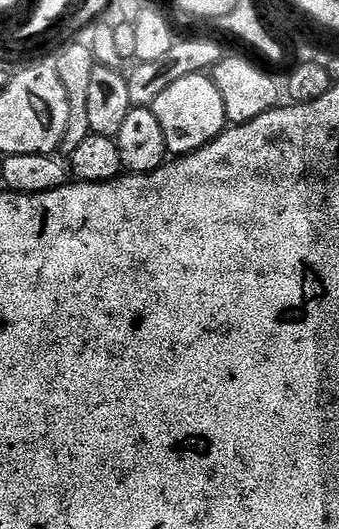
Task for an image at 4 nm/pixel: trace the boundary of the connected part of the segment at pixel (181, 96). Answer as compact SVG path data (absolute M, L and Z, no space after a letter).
M206 74L184 76L176 84L168 84L160 96L156 96L152 107L160 128L164 128L164 140L171 155L190 154L216 140L227 129L226 105L216 88L213 77Z

